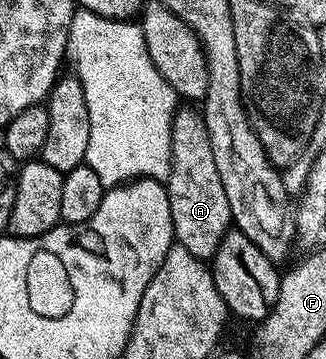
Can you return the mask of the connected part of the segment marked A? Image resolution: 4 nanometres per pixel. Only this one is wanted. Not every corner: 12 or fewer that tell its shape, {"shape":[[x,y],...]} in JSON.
{"shape":[[199,111],[183,112],[166,181],[175,243],[208,262],[230,202]]}

